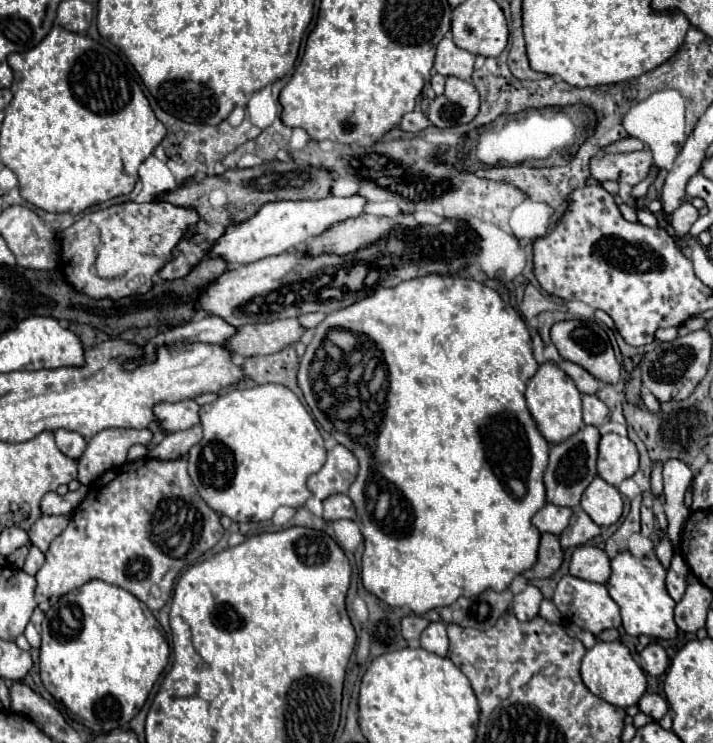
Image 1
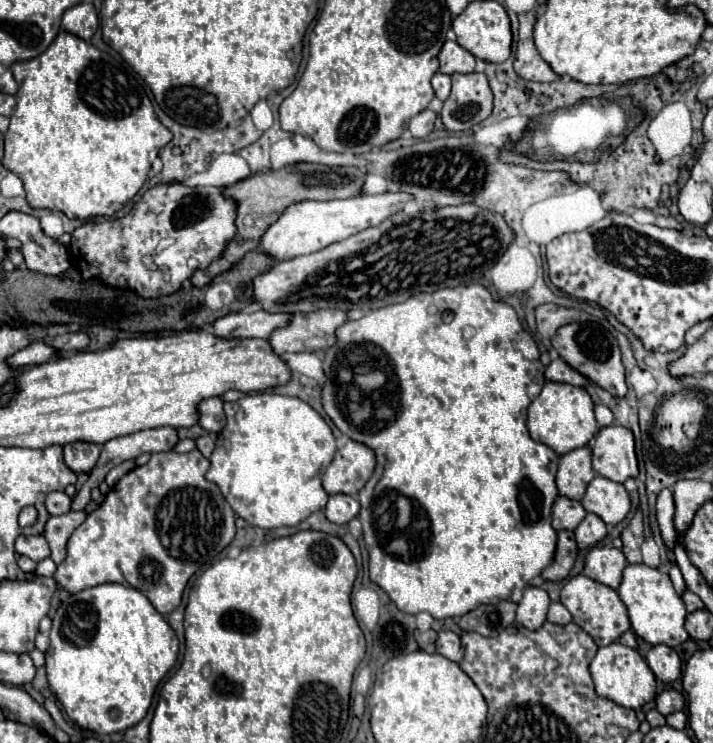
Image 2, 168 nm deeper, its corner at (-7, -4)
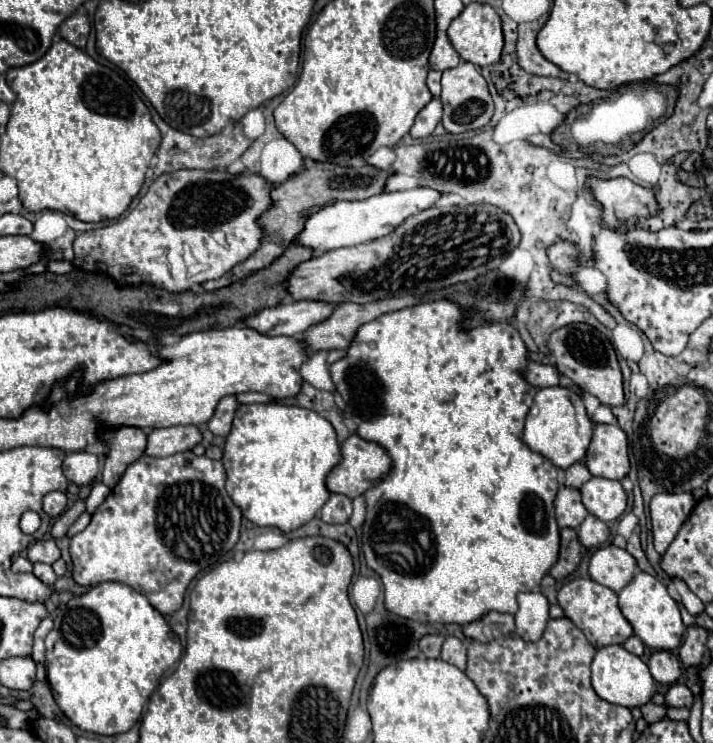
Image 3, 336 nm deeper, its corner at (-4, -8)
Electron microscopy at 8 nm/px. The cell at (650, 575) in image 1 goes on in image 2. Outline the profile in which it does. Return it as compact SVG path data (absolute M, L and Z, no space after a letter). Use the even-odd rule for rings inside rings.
M642 563L640 565L626 565L622 585L618 587L618 595L628 609L634 633L638 637L642 637L644 641L648 641L652 645L664 643L668 647L676 647L676 645L684 643L686 639L690 639L688 631L684 629L684 619L686 619L684 617L686 615L684 601L674 591L670 577L664 575L662 571L642 565Z

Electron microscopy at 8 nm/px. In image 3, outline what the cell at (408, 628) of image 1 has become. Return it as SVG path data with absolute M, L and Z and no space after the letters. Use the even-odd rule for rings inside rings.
M425 635L425 637L419 641L419 649L421 649L421 653L423 653L425 657L435 659L435 657L439 657L439 653L441 653L443 641L445 641L443 635Z

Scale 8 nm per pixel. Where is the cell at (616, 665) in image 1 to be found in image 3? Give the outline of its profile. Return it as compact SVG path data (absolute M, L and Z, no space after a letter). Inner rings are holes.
M609 645L601 647L591 663L591 683L595 693L613 705L621 705L627 709L643 707L651 701L651 697L657 693L655 679L651 677L647 665L633 653L629 653L623 645Z

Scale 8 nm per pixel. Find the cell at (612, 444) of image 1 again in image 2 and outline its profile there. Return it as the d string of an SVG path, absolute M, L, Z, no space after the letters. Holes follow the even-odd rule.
M620 425L602 427L596 435L596 441L592 443L592 467L602 477L618 481L618 483L624 483L628 477L636 477L638 475L638 461L636 461L632 431L626 427L620 427Z

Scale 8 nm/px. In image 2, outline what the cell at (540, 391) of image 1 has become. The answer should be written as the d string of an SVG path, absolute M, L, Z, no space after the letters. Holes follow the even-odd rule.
M548 381L542 393L530 403L527 409L527 427L534 441L548 445L560 457L572 449L586 447L600 429L594 419L594 403L590 395L582 387L554 381Z

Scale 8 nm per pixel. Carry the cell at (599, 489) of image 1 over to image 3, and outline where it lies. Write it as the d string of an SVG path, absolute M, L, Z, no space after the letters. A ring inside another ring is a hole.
M593 477L581 487L581 499L585 509L605 523L617 521L627 507L627 495L619 481Z

